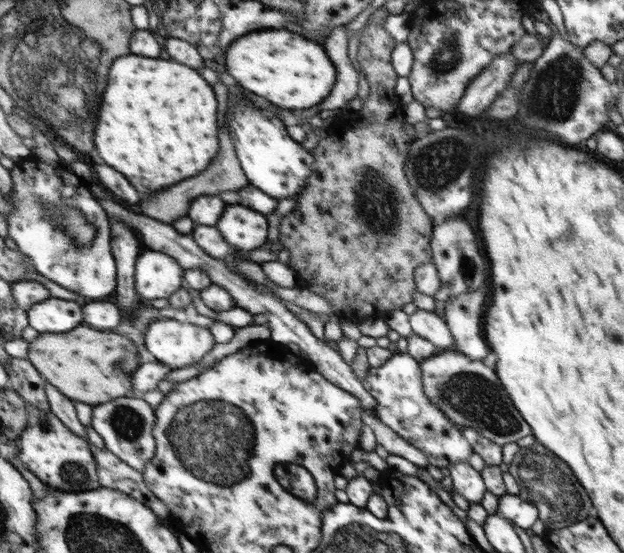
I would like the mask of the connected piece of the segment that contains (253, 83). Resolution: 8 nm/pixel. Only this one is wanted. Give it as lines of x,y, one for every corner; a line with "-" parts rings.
261,30
235,40
227,52
227,66
243,88
289,110
315,106
335,82
335,70
327,54
311,40
289,30

